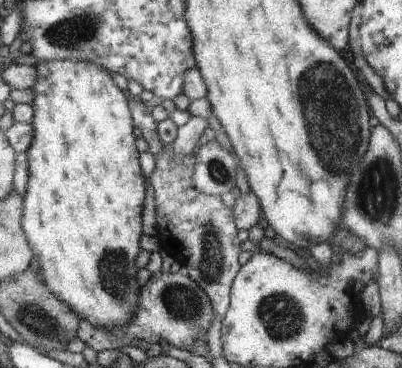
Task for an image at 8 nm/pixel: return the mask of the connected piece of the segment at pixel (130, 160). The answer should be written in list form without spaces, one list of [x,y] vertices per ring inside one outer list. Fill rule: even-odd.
[[[46,60],[45,62],[38,62],[34,65],[36,72],[35,82],[32,87],[34,91],[34,98],[32,99],[30,105],[33,109],[33,118],[31,121],[31,126],[33,127],[33,138],[30,142],[29,148],[26,150],[28,156],[28,184],[26,187],[26,193],[23,196],[23,212],[22,212],[22,229],[27,237],[27,242],[31,245],[31,250],[33,251],[34,259],[37,261],[36,265],[41,269],[40,279],[42,283],[48,286],[48,289],[54,293],[54,295],[61,299],[63,302],[67,303],[67,306],[70,306],[71,310],[74,310],[78,317],[85,319],[88,323],[91,323],[91,326],[102,326],[102,327],[112,327],[112,326],[125,326],[130,318],[133,318],[133,315],[136,314],[137,305],[139,304],[139,293],[141,292],[141,287],[136,281],[136,271],[137,267],[135,266],[136,258],[138,257],[138,252],[140,251],[140,236],[142,235],[142,203],[144,201],[144,176],[140,167],[139,155],[140,153],[136,150],[136,138],[132,134],[134,131],[134,122],[133,117],[130,111],[130,106],[127,101],[127,97],[124,96],[124,92],[114,84],[114,80],[110,77],[109,71],[102,66],[84,61],[84,60]]]

